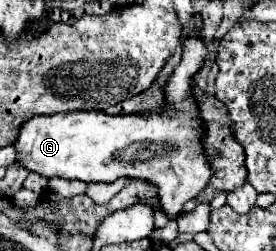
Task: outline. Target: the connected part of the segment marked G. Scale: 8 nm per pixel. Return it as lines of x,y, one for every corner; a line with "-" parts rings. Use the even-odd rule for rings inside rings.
192,31
184,45
182,45
182,59
172,71
164,87
164,101
166,107
162,111
148,111
136,115
106,115
102,111
74,111
64,115
50,115
50,117
32,117
20,129
20,141
16,141
16,163
24,163
34,173
44,177
62,177
62,179
78,179
84,183
112,183
120,177
144,179
158,187
160,211
170,217
178,219
184,213
184,203
196,199
206,187
208,179
212,177
212,167
206,159
202,135
204,135
204,119
200,115
198,103
192,93
194,75
202,69
204,59
208,55
206,45
202,43
200,31

